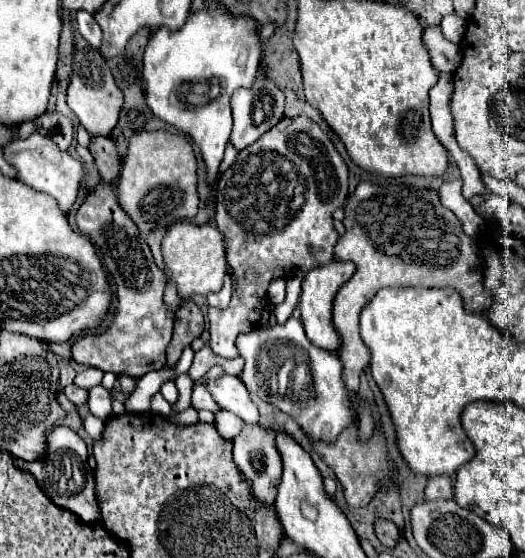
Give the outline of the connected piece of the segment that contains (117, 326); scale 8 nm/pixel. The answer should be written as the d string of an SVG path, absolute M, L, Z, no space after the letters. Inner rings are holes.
M100 184L80 206L78 216L76 216L78 228L80 232L84 232L86 236L90 236L90 240L94 240L96 248L102 250L102 258L108 262L104 262L106 270L110 272L110 276L116 282L116 290L118 290L118 310L116 310L116 318L114 322L108 326L106 332L102 334L88 334L84 338L78 338L72 346L72 358L78 364L90 366L90 368L98 368L102 372L114 372L116 376L132 376L132 378L142 378L146 372L150 370L162 370L166 364L166 346L172 340L172 312L170 308L164 304L164 286L166 286L166 276L164 272L156 266L152 252L144 240L144 236L140 234L140 230L136 228L136 224L130 220L130 216L122 210L122 206L116 200L116 192L112 186L108 184Z

